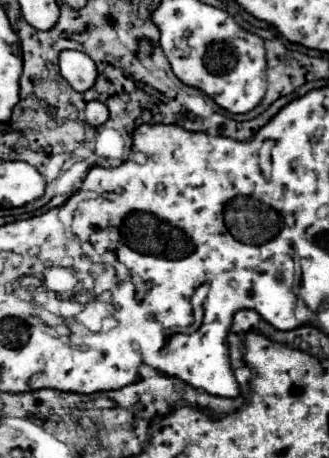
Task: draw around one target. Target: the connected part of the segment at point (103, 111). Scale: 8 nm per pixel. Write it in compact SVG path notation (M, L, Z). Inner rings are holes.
M88 102L88 106L86 106L86 122L90 124L90 126L102 126L106 120L108 120L108 116L110 116L110 112L108 112L108 108L102 104L102 102Z

